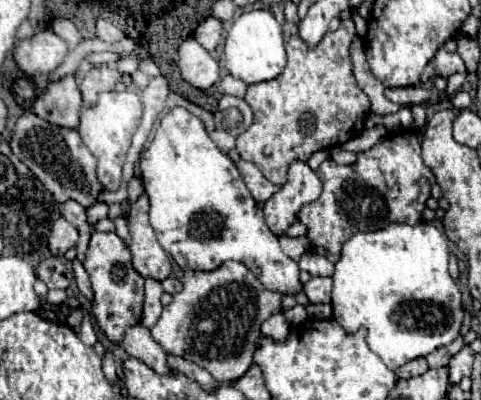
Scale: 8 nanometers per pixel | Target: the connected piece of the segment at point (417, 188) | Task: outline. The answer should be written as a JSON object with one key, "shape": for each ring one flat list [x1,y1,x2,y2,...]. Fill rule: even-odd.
{"shape":[[418,132,386,134,376,146,372,146,366,152,360,152,356,164,352,164,352,166,340,166,332,158,324,160,318,166,316,174,324,184,322,194,316,202,304,206,298,214,298,220,308,226,306,236,308,236,310,246,316,254,326,256,330,262,336,262,340,258,342,244,356,232,378,230,378,228,384,228,386,224,392,224,392,222,406,222,410,226,422,222,422,210,426,208,426,200,430,198,432,184,436,184,436,176,422,162,420,142,422,142,422,138]]}

